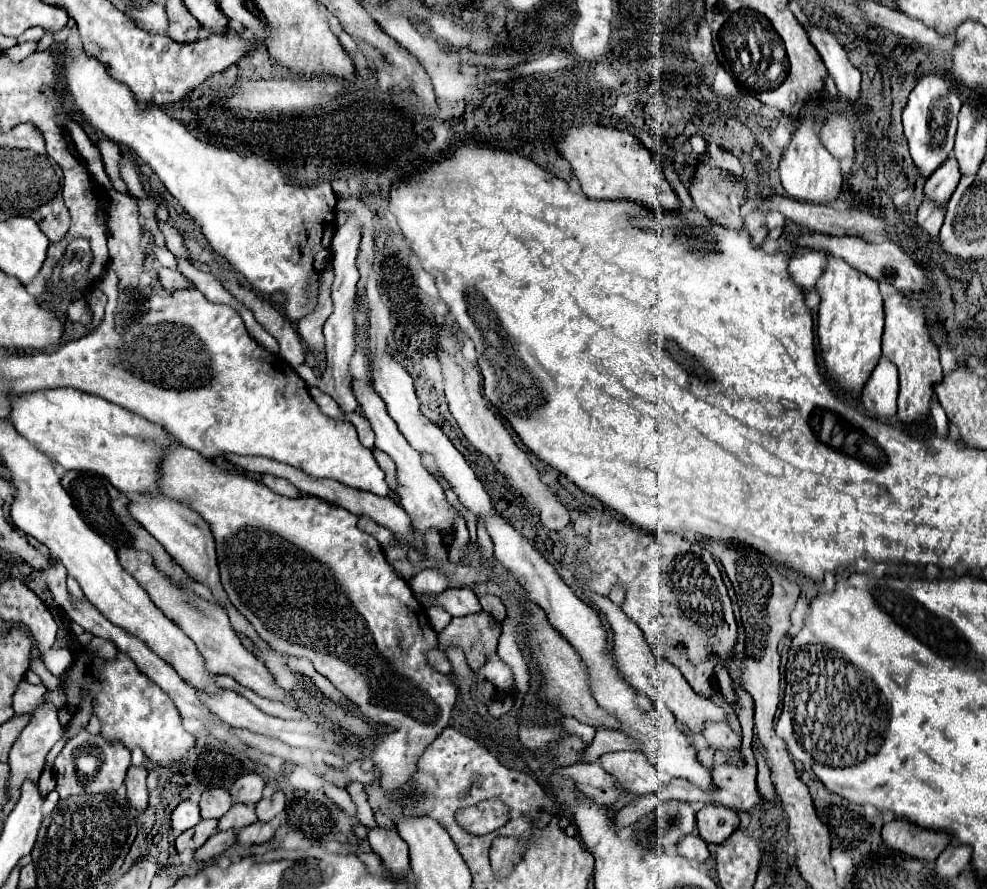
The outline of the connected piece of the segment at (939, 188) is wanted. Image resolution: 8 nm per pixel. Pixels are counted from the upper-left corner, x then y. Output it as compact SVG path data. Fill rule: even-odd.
M948 157L946 165L936 169L936 173L932 173L932 177L928 177L928 181L924 185L924 193L932 203L944 207L948 203L948 199L952 197L952 193L956 191L958 181L960 181L960 171L956 169L956 159Z

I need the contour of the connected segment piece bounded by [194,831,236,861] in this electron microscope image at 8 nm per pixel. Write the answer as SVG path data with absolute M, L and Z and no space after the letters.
M218 831L200 849L194 851L194 859L208 861L208 859L224 853L234 841L236 841L236 831Z

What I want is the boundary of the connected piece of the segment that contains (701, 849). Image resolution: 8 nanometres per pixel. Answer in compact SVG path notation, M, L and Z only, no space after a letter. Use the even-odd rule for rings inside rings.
M688 835L688 837L684 837L684 841L680 841L678 853L680 853L682 857L694 859L694 861L698 861L698 863L704 863L704 861L710 857L708 845L706 845L698 835Z

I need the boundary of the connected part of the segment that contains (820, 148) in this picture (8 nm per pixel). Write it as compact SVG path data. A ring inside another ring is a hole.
M812 113L804 117L796 133L792 135L792 141L780 161L780 181L784 191L804 203L820 203L826 205L834 199L838 199L840 187L842 187L842 173L840 173L840 161L832 157L824 145L818 139L818 133L814 129Z

